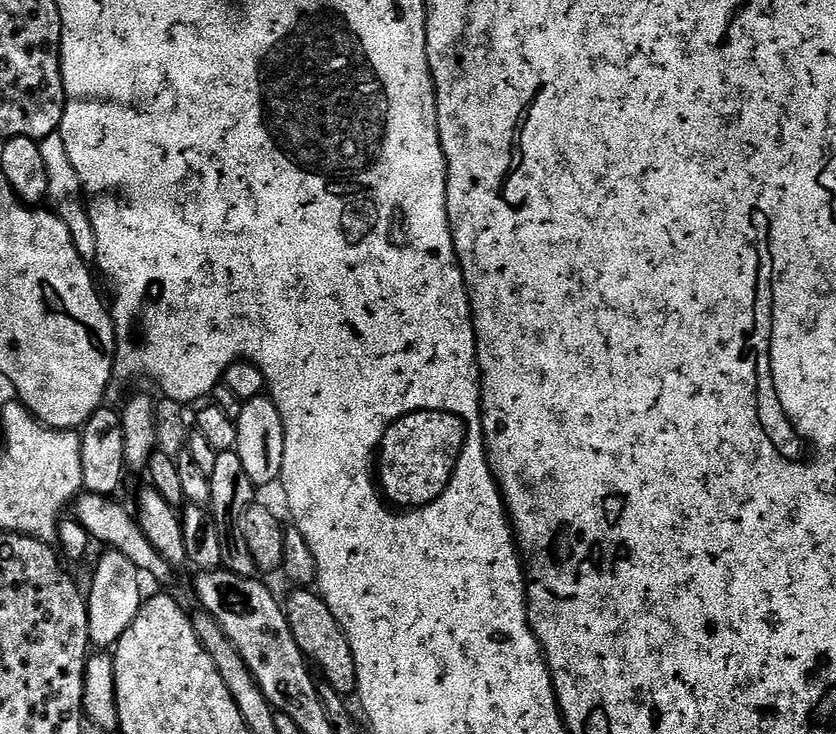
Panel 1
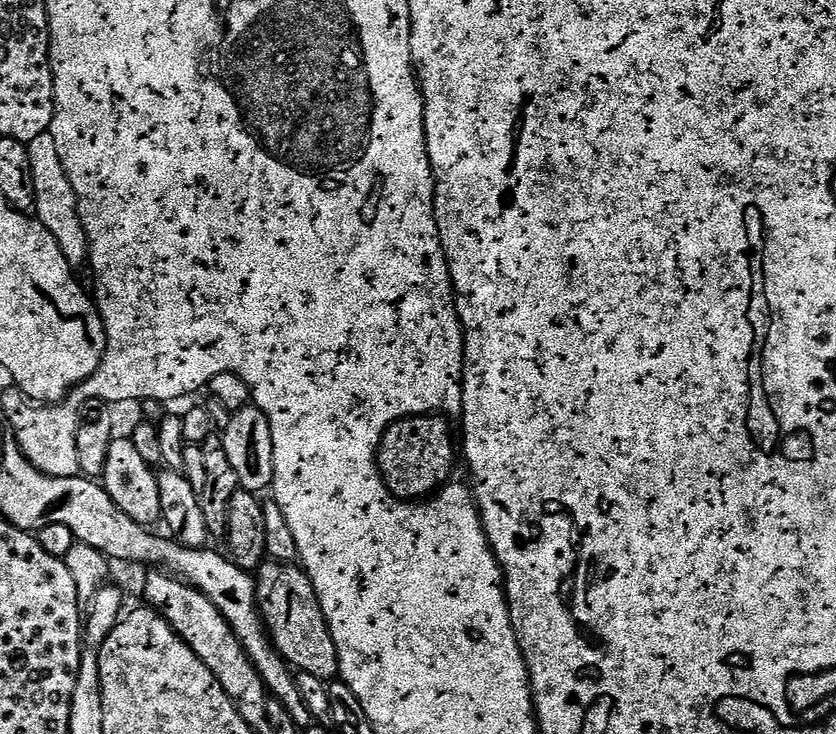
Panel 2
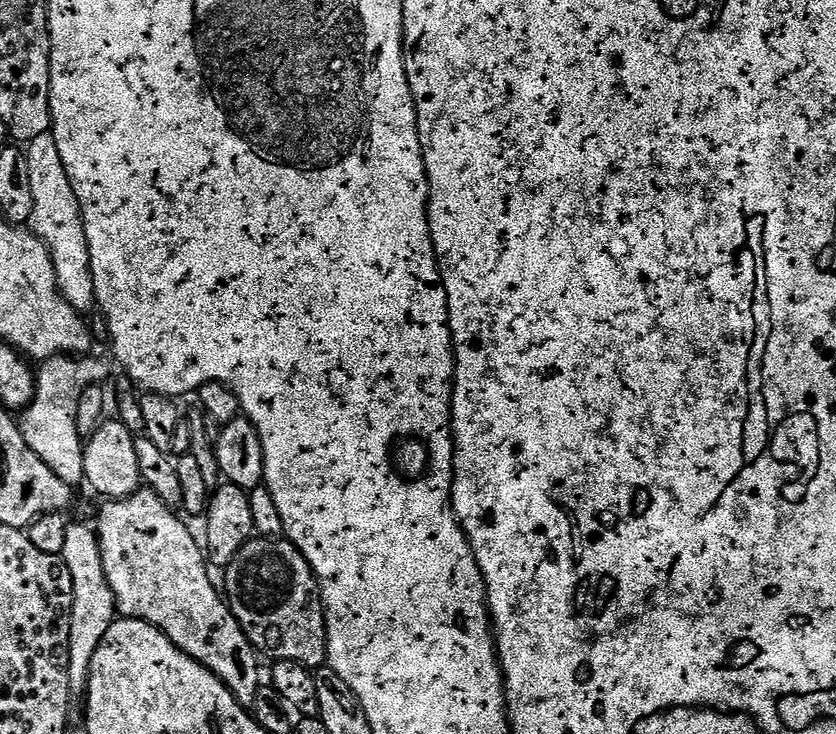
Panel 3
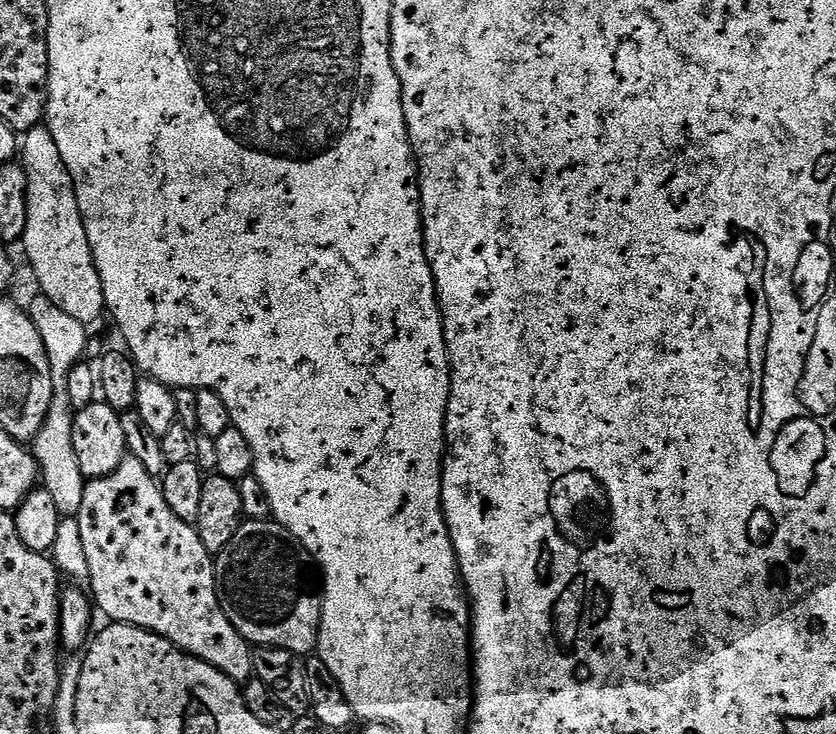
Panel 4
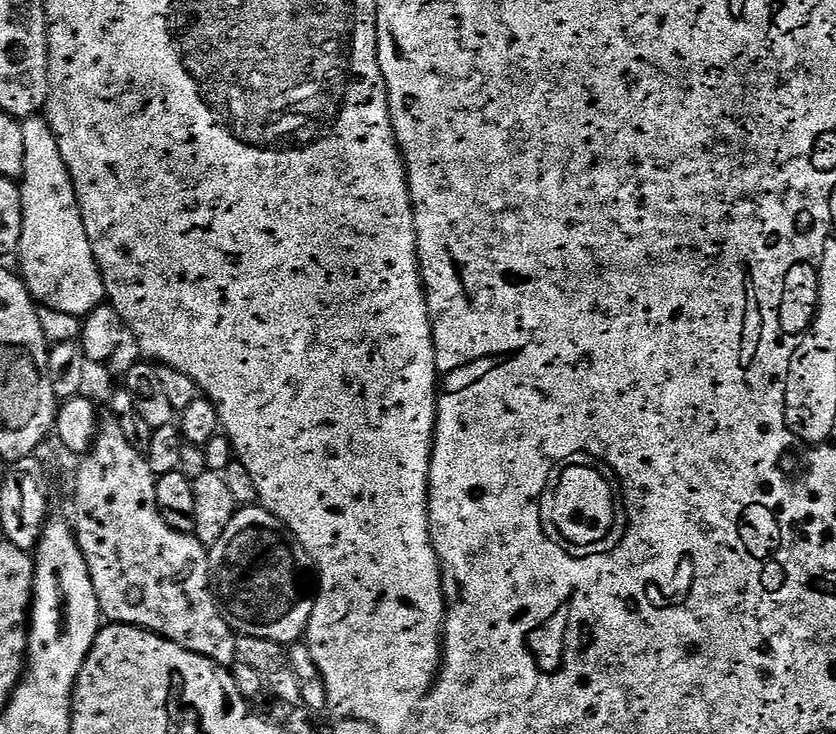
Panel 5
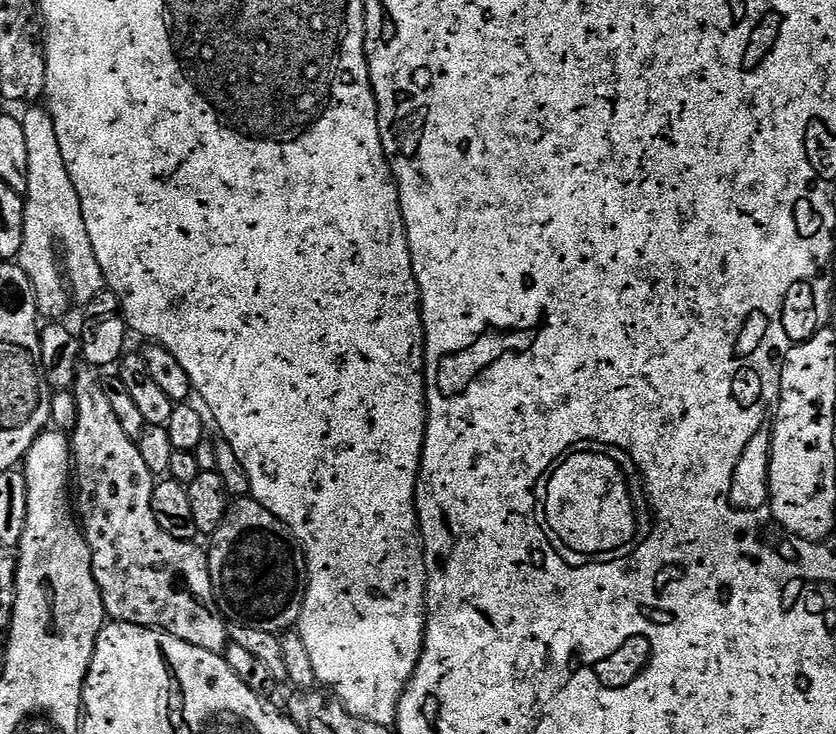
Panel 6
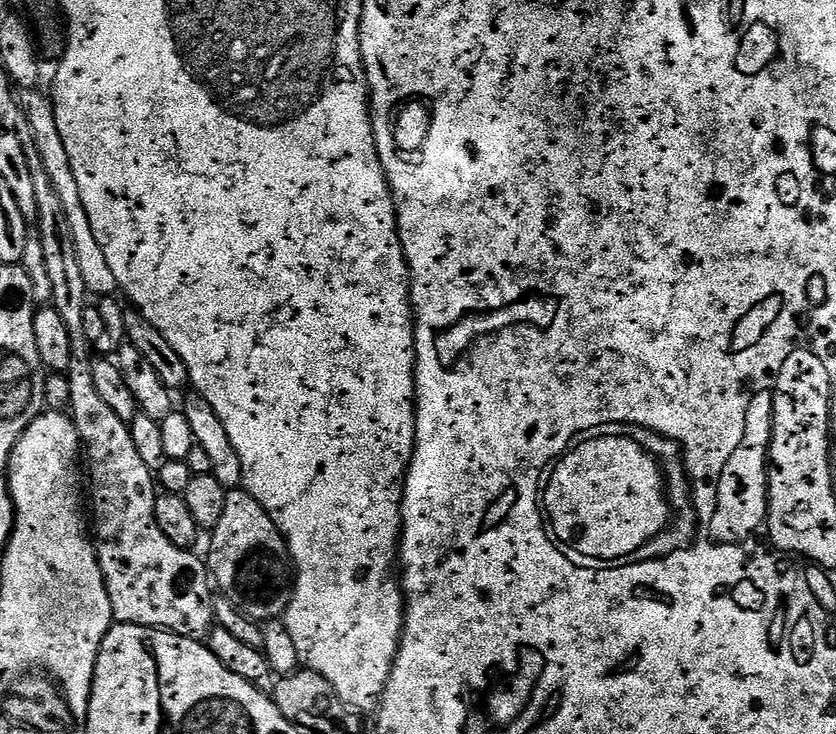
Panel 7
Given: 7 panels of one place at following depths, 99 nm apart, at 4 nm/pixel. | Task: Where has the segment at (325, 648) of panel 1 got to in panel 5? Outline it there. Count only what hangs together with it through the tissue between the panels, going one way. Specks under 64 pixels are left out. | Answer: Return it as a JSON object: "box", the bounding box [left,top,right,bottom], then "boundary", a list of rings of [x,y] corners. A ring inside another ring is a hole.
{"box":[208,506,318,646],"boundary":[[[263,506],[237,507],[230,526],[226,526],[222,538],[208,548],[208,568],[212,572],[214,591],[219,603],[226,609],[235,631],[242,636],[266,638],[291,646],[305,639],[310,614],[316,605],[318,573],[307,550],[289,532],[278,517]]]}

